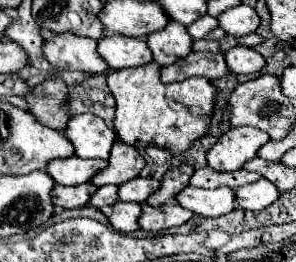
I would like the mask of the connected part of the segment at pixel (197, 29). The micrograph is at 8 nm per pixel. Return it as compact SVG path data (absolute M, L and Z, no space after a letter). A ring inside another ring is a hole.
M201 16L201 20L197 20L197 22L193 22L191 26L187 26L189 34L191 34L195 40L205 38L205 36L211 34L215 28L219 28L219 24L217 24L217 18L213 18L213 16Z

